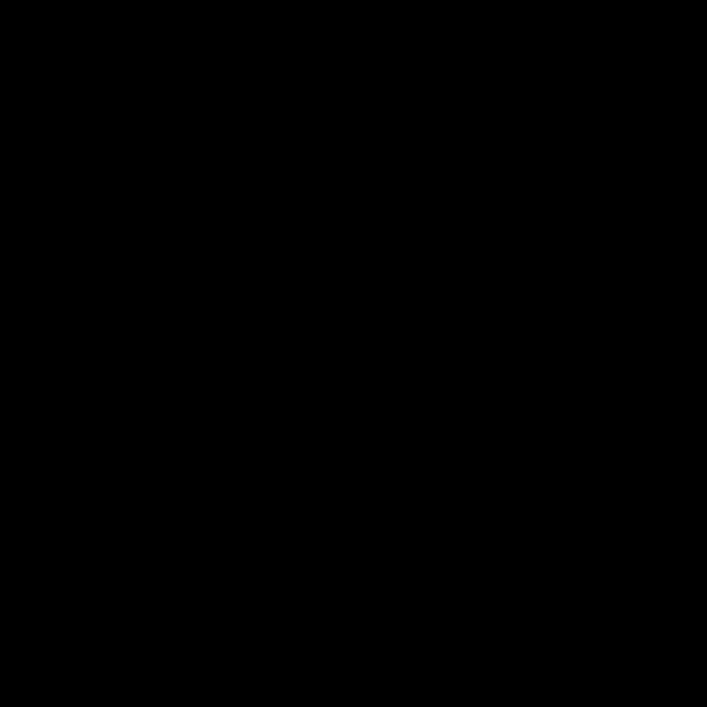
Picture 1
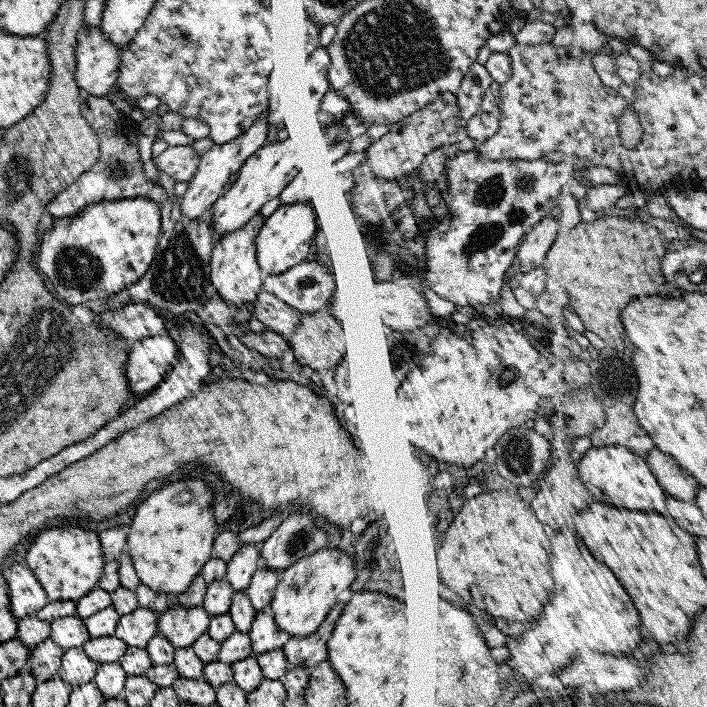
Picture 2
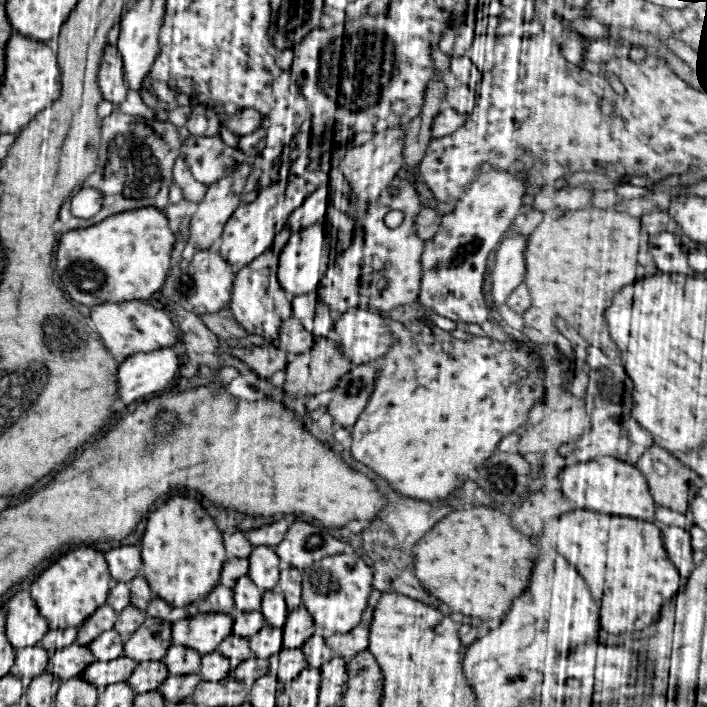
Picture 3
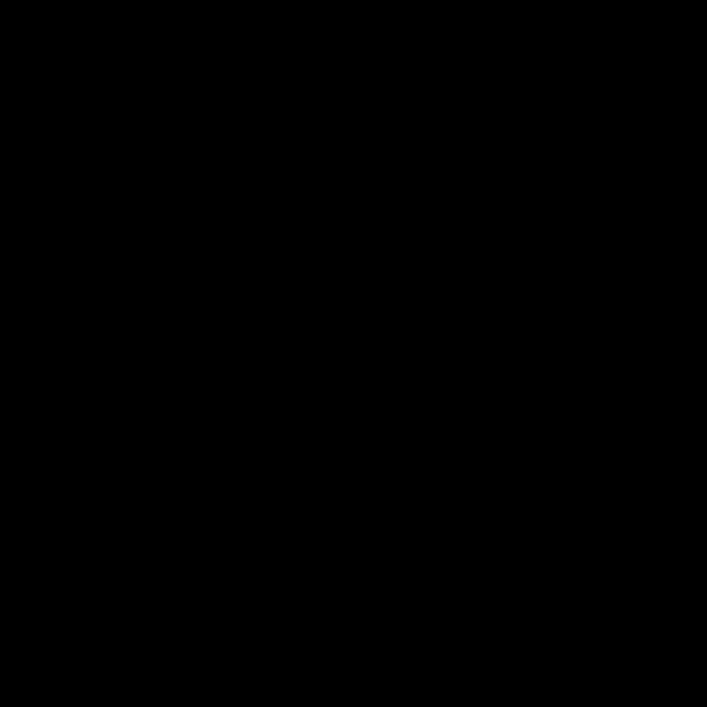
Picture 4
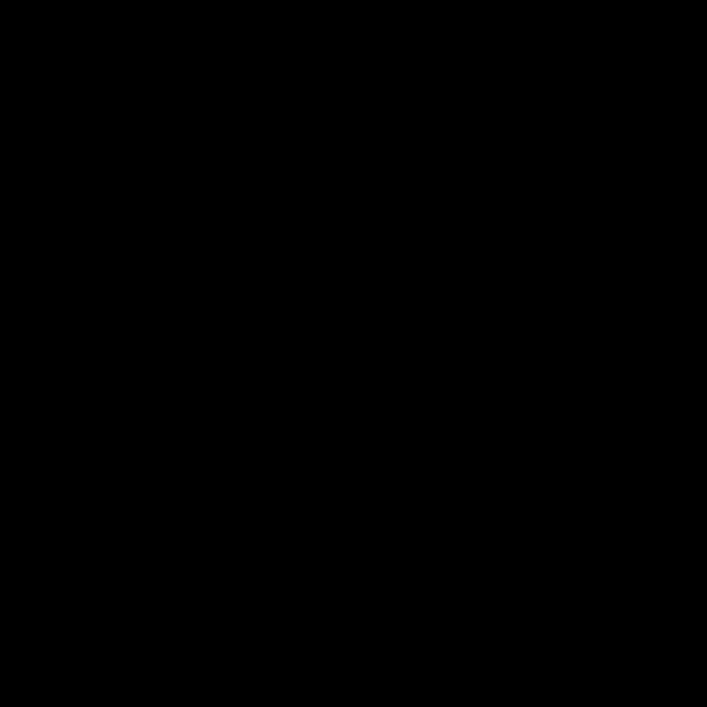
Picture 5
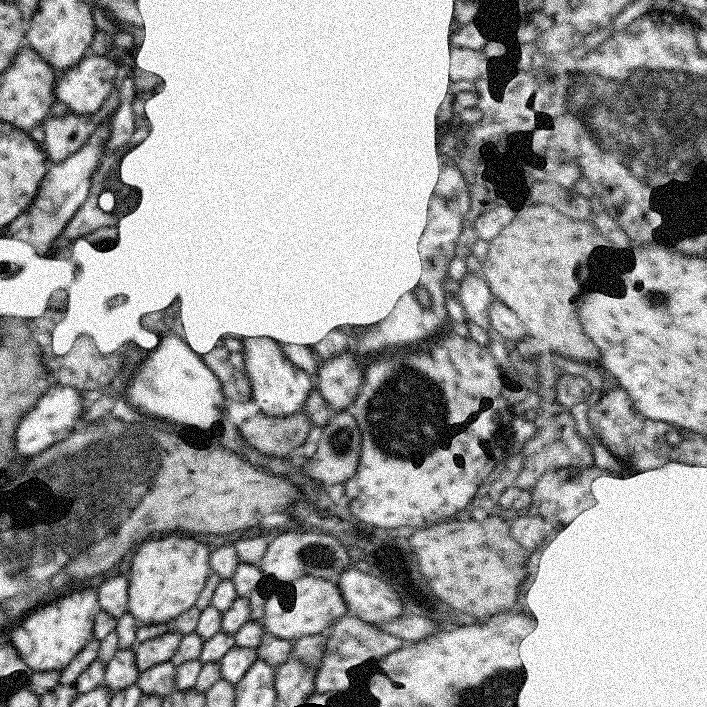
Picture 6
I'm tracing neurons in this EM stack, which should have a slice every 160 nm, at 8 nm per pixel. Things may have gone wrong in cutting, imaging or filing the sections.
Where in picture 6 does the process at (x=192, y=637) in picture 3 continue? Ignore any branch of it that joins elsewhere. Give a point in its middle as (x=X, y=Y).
(x=161, y=649)

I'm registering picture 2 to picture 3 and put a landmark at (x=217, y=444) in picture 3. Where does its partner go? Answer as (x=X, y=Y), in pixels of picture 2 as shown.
(x=224, y=440)

